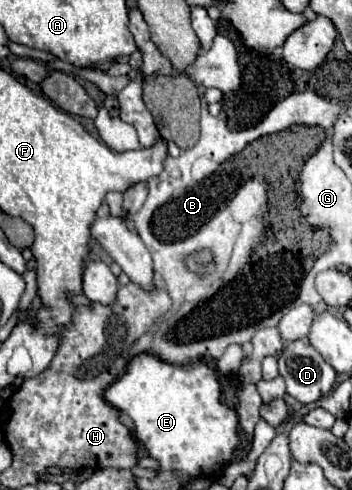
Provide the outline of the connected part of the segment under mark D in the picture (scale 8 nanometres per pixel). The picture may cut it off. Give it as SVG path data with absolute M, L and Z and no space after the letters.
M307 339L285 343L277 363L279 375L285 379L287 393L303 405L329 395L335 385L335 369L311 347Z

